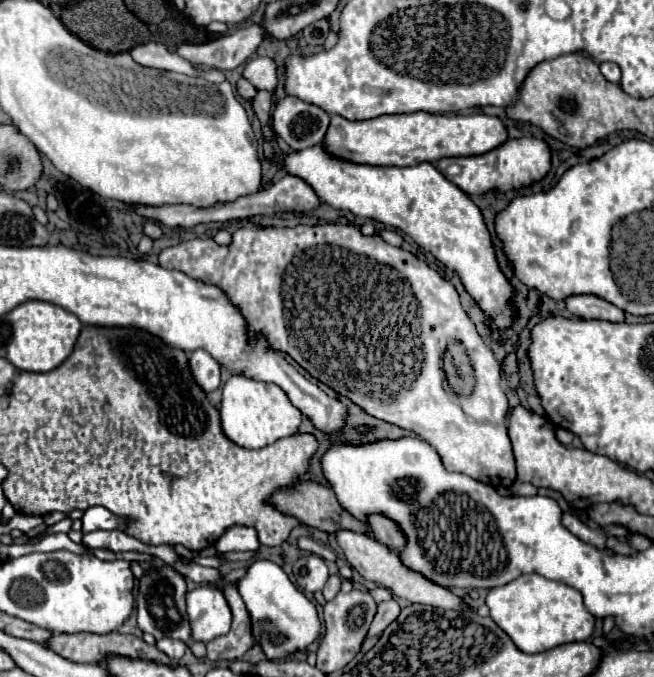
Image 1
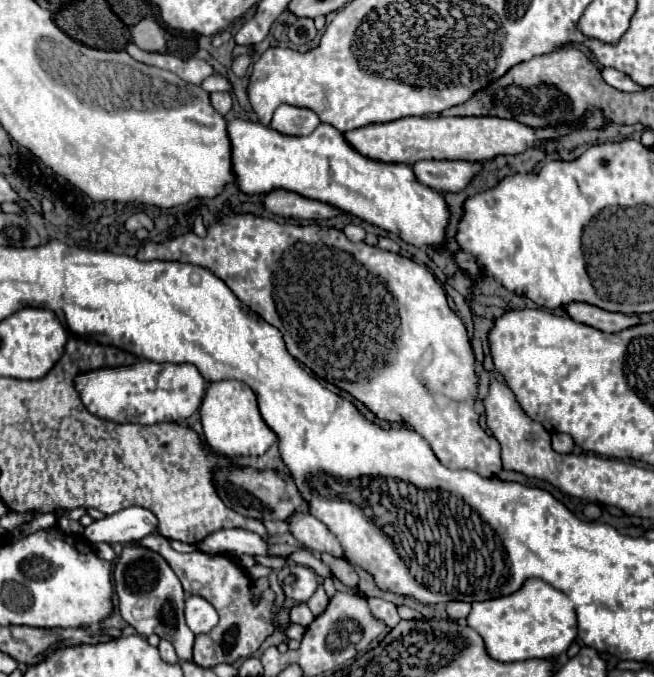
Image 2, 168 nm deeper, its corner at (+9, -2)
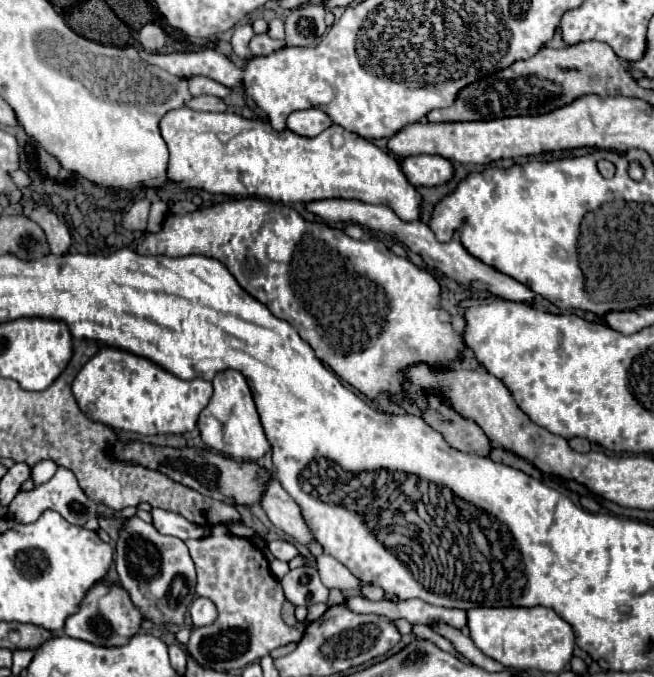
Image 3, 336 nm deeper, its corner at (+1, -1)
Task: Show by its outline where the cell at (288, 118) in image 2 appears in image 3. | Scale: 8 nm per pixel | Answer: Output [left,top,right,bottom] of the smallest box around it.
[287,109,333,137]

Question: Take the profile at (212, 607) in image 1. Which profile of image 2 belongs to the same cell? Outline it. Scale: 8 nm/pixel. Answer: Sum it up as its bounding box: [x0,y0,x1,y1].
[185,596,219,634]

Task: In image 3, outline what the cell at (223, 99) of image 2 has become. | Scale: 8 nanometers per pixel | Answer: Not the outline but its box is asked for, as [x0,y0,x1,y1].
[189,95,227,113]

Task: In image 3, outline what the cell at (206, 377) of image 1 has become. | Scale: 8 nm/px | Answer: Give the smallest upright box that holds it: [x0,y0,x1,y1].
[73,347,213,435]

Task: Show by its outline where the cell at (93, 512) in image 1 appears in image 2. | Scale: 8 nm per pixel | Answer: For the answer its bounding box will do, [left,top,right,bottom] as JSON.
[85,506,157,544]

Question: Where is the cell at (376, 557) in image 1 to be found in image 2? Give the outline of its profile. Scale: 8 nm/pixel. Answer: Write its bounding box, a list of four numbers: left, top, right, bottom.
[285,512,343,558]

